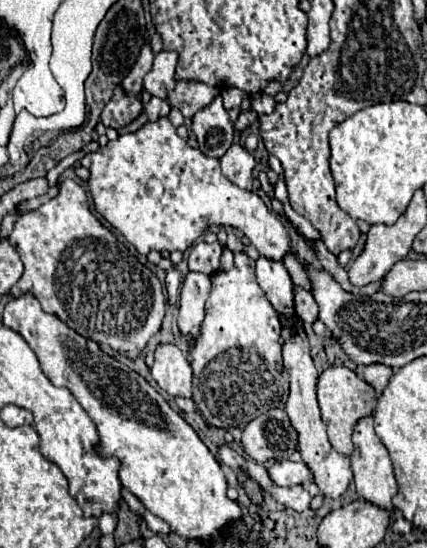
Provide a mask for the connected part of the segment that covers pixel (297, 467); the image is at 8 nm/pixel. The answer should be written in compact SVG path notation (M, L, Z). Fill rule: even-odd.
M290 459L286 461L274 461L270 467L268 467L268 473L272 477L272 481L280 487L292 487L292 485L302 485L306 483L308 479L312 479L310 475L310 469L306 467L304 461L300 463L294 463Z

